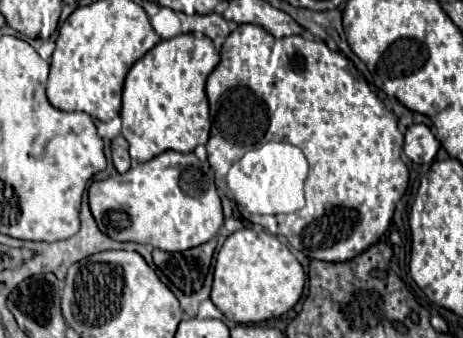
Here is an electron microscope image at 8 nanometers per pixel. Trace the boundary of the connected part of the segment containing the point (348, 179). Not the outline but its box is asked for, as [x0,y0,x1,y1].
[205,25,409,263]

